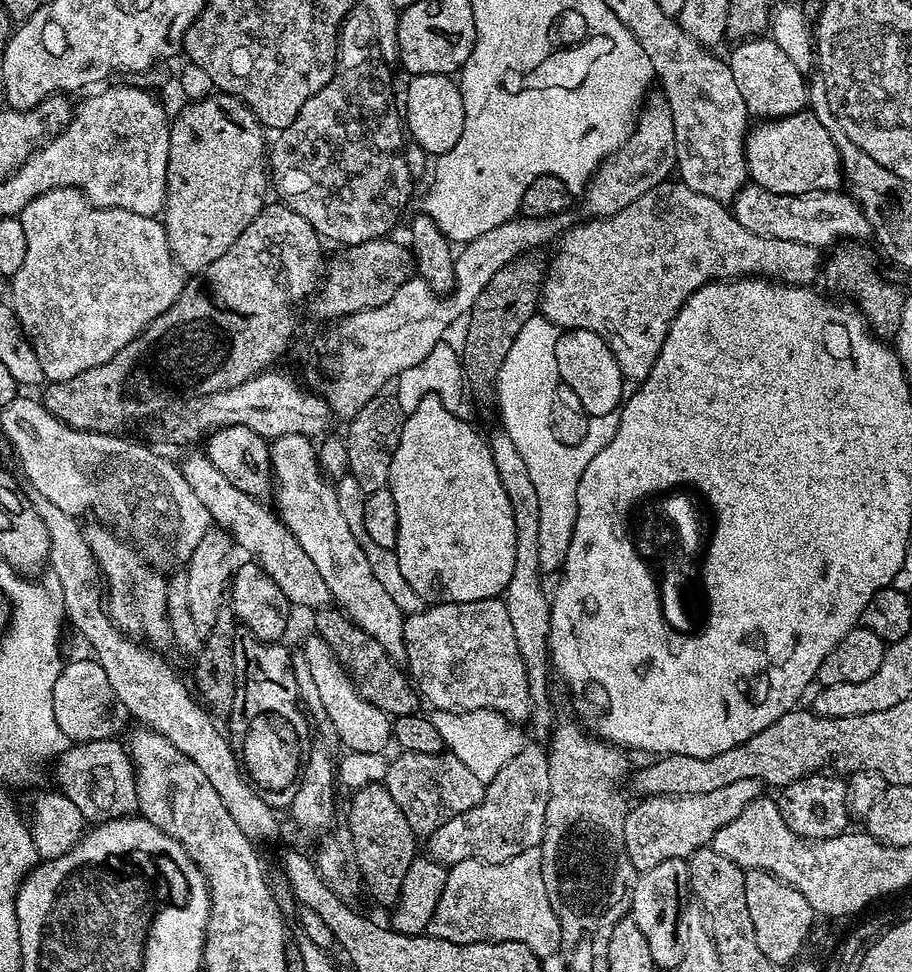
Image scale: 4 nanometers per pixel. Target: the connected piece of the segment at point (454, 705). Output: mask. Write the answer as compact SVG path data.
M503 599L462 602L461 604L433 604L421 612L411 613L404 621L406 672L416 685L421 697L433 705L433 709L450 712L494 710L513 722L529 719L531 710L530 690L527 688L527 670L518 652Z

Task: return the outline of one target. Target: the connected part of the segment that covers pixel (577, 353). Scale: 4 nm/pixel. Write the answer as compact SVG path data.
M581 328L561 331L555 357L563 387L576 395L577 402L588 411L589 417L610 414L621 407L626 396L626 381L610 346L598 333Z

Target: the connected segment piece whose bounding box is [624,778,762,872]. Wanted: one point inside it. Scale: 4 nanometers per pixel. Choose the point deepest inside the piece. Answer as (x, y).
(661, 828)

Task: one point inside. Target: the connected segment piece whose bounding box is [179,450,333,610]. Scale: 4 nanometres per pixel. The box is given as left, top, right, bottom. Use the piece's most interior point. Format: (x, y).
(256, 529)

